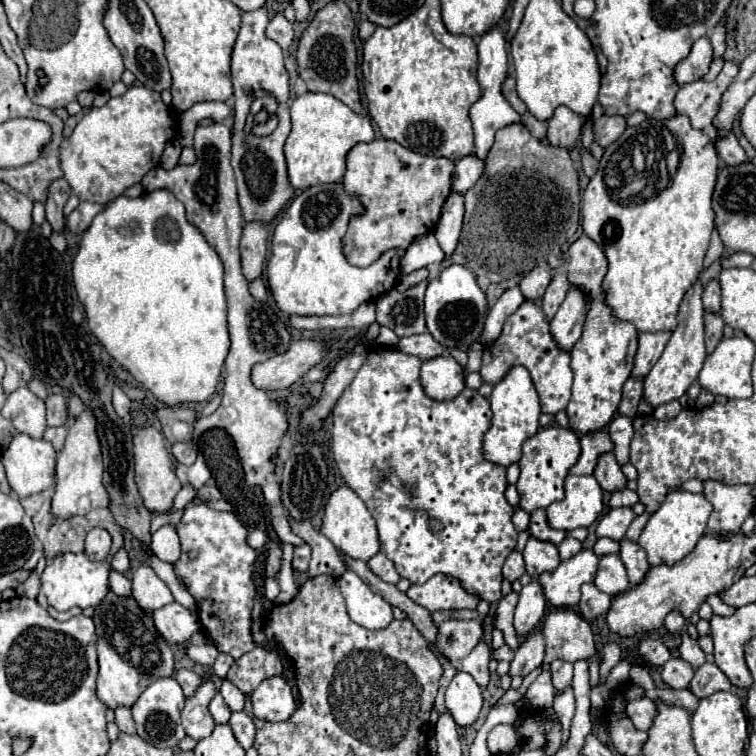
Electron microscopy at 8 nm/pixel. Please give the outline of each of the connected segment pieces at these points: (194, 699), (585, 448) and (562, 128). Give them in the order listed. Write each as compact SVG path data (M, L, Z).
M203 676L195 694L191 698L187 698L181 718L183 718L183 728L185 728L187 736L191 736L193 740L207 738L213 732L215 722L213 722L213 716L209 714L207 706L217 692L219 690L215 688L213 680L209 676Z
M597 430L581 436L581 456L569 474L593 474L599 456L613 452L613 440L607 430Z
M559 106L549 120L549 130L547 130L547 140L551 146L559 148L573 148L581 136L581 126L583 118L571 112L565 106Z

